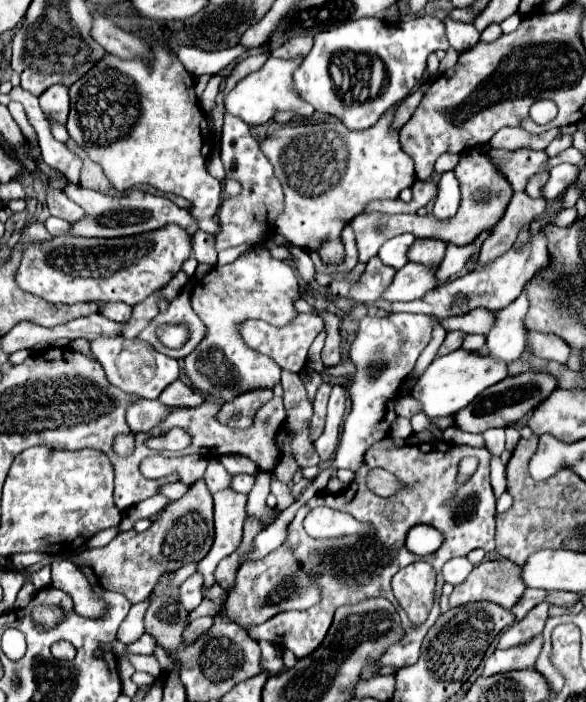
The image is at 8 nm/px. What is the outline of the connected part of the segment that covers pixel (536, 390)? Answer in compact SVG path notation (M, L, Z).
M524 372L514 378L504 378L500 384L486 388L476 400L472 400L472 404L468 404L468 408L464 408L464 412L458 412L454 416L454 426L464 432L484 432L488 428L506 428L518 424L528 412L532 412L532 408L536 408L536 404L540 404L540 400L546 400L554 388L554 376L542 372Z

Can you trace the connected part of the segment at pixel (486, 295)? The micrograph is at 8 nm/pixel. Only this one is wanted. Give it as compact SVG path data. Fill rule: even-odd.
M536 232L536 234L532 234L530 242L524 244L522 252L516 252L512 248L510 252L506 252L492 264L486 264L484 268L476 268L464 276L458 276L456 280L436 286L418 300L390 304L390 312L392 314L394 312L422 312L422 314L436 314L436 316L454 316L454 314L460 316L478 306L484 306L490 310L500 310L500 308L506 308L510 302L514 302L520 296L526 282L536 274L536 270L546 264L548 264L546 238L542 236L542 232Z

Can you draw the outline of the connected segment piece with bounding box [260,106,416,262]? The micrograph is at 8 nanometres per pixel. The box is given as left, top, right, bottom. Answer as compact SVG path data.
M396 106L390 108L378 124L366 130L348 130L342 122L322 122L322 124L284 124L278 126L268 138L260 142L264 156L274 166L274 176L280 180L286 196L286 206L280 218L276 220L276 232L286 236L294 246L304 250L318 248L324 262L340 262L344 258L344 246L340 242L342 228L358 216L364 206L374 200L398 198L404 188L410 188L416 182L414 166L408 154L398 144L398 132L390 132L390 122L394 118Z

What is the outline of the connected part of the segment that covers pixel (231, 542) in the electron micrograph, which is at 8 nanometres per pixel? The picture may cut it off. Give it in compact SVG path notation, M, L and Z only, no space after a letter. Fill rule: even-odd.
M234 490L214 494L214 544L208 556L198 564L208 588L216 584L216 564L240 546L242 524L246 520L246 500L246 494L238 494Z

